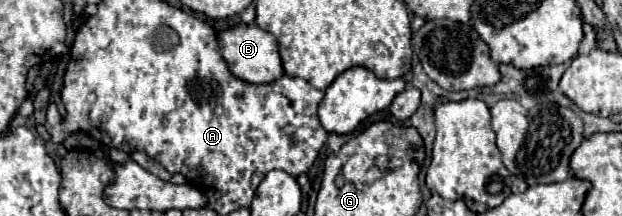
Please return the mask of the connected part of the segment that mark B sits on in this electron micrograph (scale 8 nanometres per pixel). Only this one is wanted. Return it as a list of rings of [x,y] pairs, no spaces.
[[[246,23],[232,25],[218,33],[218,43],[230,73],[242,81],[272,83],[284,75],[280,53],[278,53],[278,41],[268,31],[260,29],[258,25],[246,25]]]

